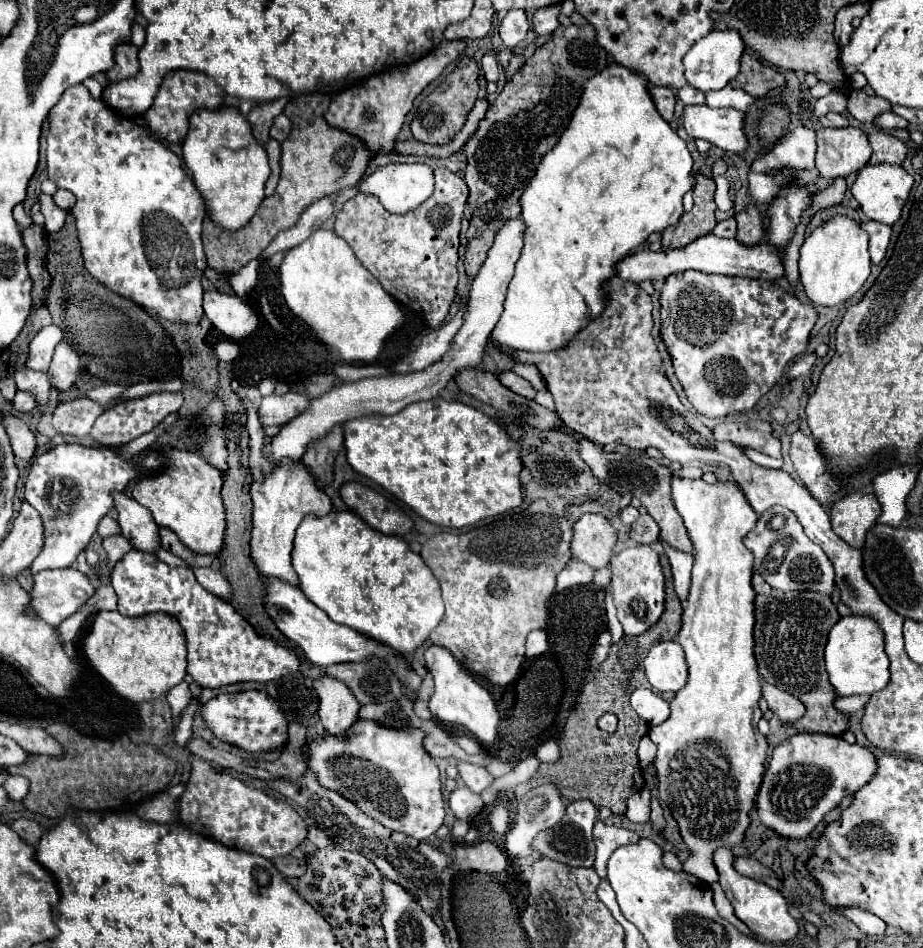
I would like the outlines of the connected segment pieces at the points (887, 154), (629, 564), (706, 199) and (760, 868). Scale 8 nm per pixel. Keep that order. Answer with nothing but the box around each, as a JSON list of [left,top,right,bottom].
[[867,130,907,166],[609,546,665,636],[661,174,715,248],[735,858,782,889]]

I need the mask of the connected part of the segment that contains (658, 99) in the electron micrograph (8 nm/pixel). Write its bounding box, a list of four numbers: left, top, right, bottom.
[651,86,675,122]

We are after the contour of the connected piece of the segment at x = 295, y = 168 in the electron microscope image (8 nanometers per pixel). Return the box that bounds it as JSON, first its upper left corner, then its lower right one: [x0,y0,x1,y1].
[203,94,371,274]

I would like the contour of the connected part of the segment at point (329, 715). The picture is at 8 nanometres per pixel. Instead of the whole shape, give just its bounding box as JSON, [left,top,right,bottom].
[313,674,361,736]

